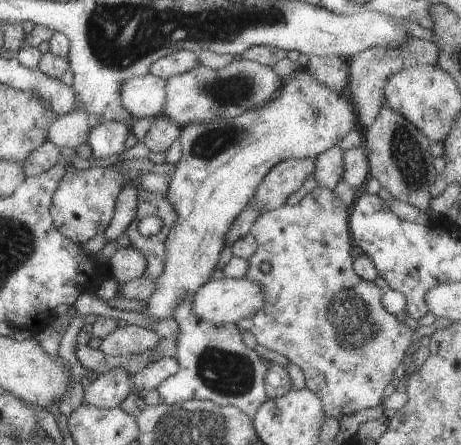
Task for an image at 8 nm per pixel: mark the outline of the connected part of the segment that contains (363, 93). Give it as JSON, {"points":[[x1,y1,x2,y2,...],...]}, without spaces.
{"points":[[417,37,409,38,403,46,397,46,397,48,371,46,353,54,348,60,348,89,351,91,349,100,355,108,357,120,361,124,368,125,377,118,383,106,385,83,392,74,397,74,411,66,419,66,419,64,433,66,437,63,437,54,439,54,439,46,435,44,435,41]]}

